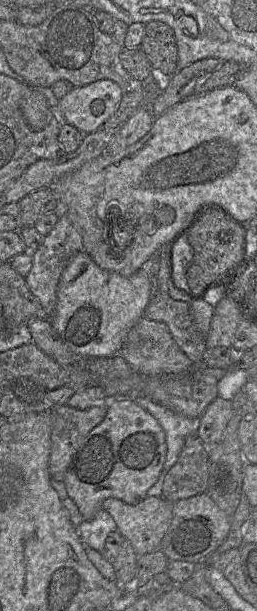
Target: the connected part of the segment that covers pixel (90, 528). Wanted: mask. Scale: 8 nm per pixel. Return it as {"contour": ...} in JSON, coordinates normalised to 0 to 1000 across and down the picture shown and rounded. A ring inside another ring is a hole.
{"contour":[[[389,833],[354,851],[319,853],[296,866],[331,894],[401,905],[420,874],[459,863],[428,840]]]}

